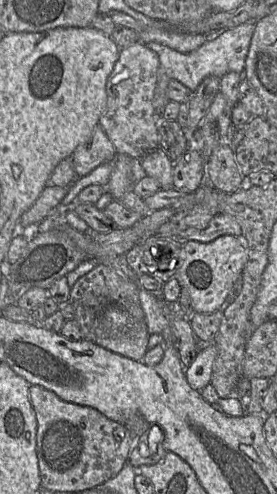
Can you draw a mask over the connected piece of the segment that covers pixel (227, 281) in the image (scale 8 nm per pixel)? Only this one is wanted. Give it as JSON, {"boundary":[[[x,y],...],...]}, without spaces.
{"boundary":[[[223,235],[209,243],[188,241],[183,244],[174,277],[181,287],[188,289],[195,312],[213,313],[221,309],[241,278],[246,263],[247,250],[240,237]]]}

